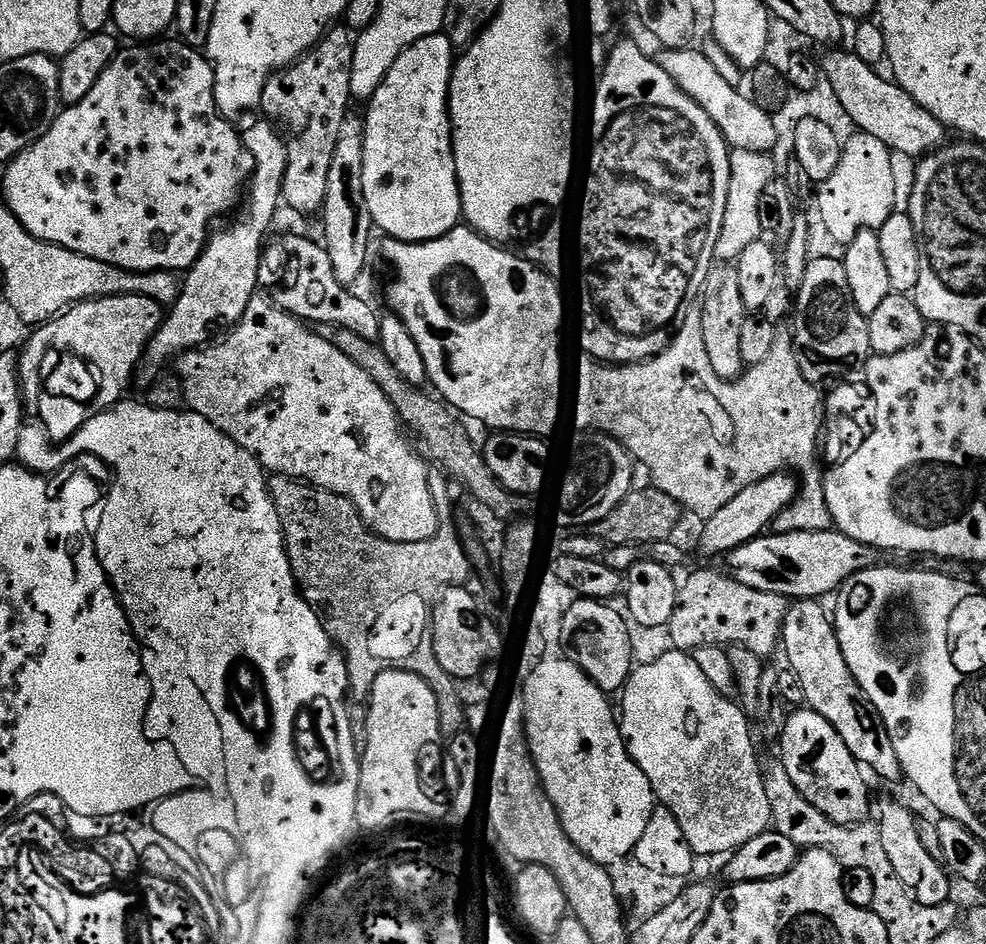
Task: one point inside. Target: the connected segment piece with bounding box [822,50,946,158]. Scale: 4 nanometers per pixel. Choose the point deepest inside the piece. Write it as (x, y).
(880, 107)

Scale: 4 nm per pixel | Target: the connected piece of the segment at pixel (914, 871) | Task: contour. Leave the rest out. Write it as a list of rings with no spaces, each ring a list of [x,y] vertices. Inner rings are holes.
[[[892,804],[878,820],[880,830],[884,833],[886,850],[889,851],[895,877],[916,896],[918,902],[926,906],[938,907],[953,899],[952,880],[949,869],[942,863],[941,857],[928,849],[920,828],[916,825],[916,816],[904,804]],[[949,876],[949,877],[948,877]],[[952,879],[952,880],[951,880]]]

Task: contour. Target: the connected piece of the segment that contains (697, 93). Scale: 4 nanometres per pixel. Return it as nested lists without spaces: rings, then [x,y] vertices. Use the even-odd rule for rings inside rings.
[[[678,50],[668,61],[668,69],[681,88],[710,114],[723,132],[729,147],[767,153],[777,149],[777,128],[774,126],[773,115],[755,99],[752,101],[742,94],[704,53],[698,50]]]

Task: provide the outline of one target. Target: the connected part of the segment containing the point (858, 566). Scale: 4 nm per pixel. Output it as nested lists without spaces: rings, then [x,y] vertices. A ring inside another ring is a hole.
[[[792,528],[790,532],[766,534],[756,537],[750,543],[744,544],[734,551],[727,553],[727,568],[729,573],[743,585],[752,589],[762,590],[764,593],[778,594],[789,600],[801,599],[823,599],[824,595],[832,593],[844,582],[845,584],[860,572],[870,568],[879,568],[886,565],[890,568],[912,569],[919,567],[921,571],[928,573],[942,574],[946,577],[963,579],[967,573],[967,563],[958,559],[943,559],[938,555],[926,555],[923,558],[919,552],[910,550],[885,551],[882,548],[870,546],[868,543],[860,543],[856,539],[850,538],[844,532],[839,532],[835,528],[827,529],[797,529]]]

